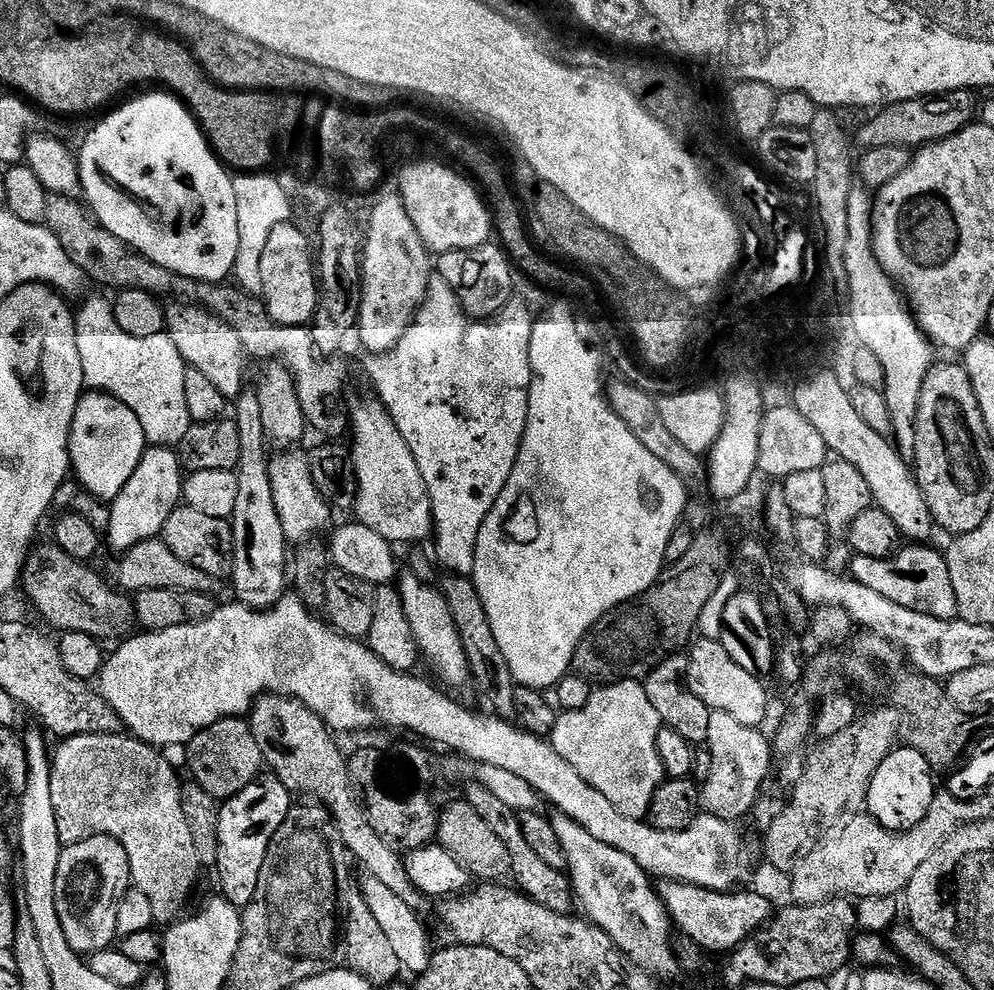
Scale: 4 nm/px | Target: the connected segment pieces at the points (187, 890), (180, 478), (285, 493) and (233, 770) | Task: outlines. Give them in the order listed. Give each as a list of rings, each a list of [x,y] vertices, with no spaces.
[[[86,734],[85,736],[69,736],[63,741],[60,753],[52,756],[52,777],[50,778],[50,799],[54,801],[54,815],[58,818],[58,838],[64,845],[77,844],[86,838],[95,836],[109,836],[114,838],[126,850],[126,858],[130,862],[132,871],[132,884],[135,891],[146,894],[150,898],[150,906],[154,910],[154,921],[157,925],[171,925],[185,915],[184,907],[188,904],[188,899],[192,896],[192,887],[196,884],[196,879],[202,875],[202,869],[198,862],[198,854],[194,854],[194,838],[190,838],[190,826],[186,826],[186,814],[182,814],[182,780],[179,780],[177,769],[166,762],[161,749],[137,740],[131,734]]]
[[[145,447],[142,462],[138,462],[138,470],[130,474],[130,482],[126,482],[115,500],[111,501],[107,547],[109,544],[116,554],[123,554],[142,542],[157,539],[164,531],[166,518],[170,518],[170,514],[181,507],[185,479],[180,457],[172,448]]]
[[[296,450],[276,455],[271,457],[269,476],[270,486],[273,487],[274,506],[277,507],[278,519],[282,522],[282,532],[289,545],[306,544],[321,535],[320,531],[332,520],[333,509],[328,501],[322,498],[318,486],[314,486],[312,465],[307,455],[299,456]]]
[[[238,716],[206,726],[186,747],[187,771],[192,772],[191,779],[218,802],[226,801],[234,794],[246,790],[246,786],[250,786],[250,782],[254,782],[266,768],[264,755],[262,750],[258,750],[258,741],[252,733],[251,723]]]

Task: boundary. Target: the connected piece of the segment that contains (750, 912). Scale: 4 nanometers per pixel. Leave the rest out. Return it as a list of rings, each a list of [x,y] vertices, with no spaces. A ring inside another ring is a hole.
[[[662,880],[659,881],[658,891],[675,931],[694,938],[698,946],[708,954],[730,954],[758,929],[763,928],[774,915],[774,905],[752,890],[715,892],[702,886],[683,884],[681,880]]]

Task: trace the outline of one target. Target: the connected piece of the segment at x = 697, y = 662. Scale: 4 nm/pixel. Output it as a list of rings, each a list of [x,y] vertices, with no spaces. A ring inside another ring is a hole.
[[[704,639],[697,645],[691,646],[690,651],[687,653],[687,658],[688,688],[698,698],[702,698],[704,705],[712,709],[713,712],[731,714],[735,720],[742,722],[742,726],[760,728],[763,725],[763,720],[768,716],[768,692],[764,689],[765,681],[761,677],[742,670],[742,666],[738,666],[738,662],[734,662],[734,658],[730,658],[730,654],[726,654],[726,650],[719,640]]]

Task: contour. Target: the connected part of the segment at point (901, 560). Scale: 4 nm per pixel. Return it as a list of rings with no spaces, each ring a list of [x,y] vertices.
[[[923,543],[901,547],[890,558],[866,558],[853,555],[851,579],[862,586],[870,586],[882,598],[890,598],[897,606],[906,606],[918,614],[930,614],[930,618],[955,620],[960,615],[958,598],[954,594],[954,582],[950,582],[948,561],[943,551],[935,552]]]

